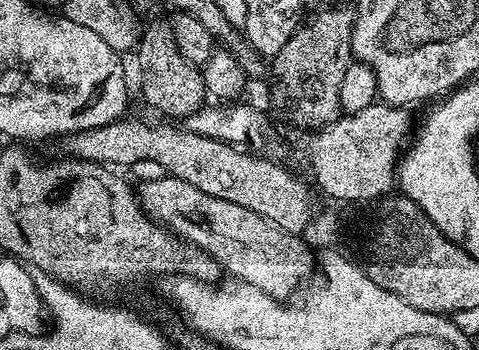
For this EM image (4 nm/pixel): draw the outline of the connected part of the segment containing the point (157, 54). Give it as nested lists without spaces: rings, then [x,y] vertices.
[[[168,22],[153,23],[140,32],[135,48],[137,71],[141,74],[141,95],[157,111],[165,115],[182,115],[188,117],[197,112],[206,102],[201,71],[175,45],[173,28]]]

